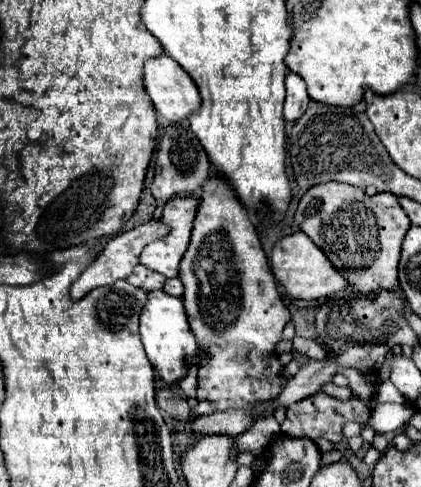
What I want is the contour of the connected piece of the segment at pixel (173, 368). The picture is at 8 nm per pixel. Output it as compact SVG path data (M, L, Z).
M151 291L149 299L141 311L141 341L147 353L147 359L157 369L159 379L169 387L177 387L179 381L189 371L189 357L195 357L199 351L197 339L189 327L183 301L179 297L167 295L163 291Z

